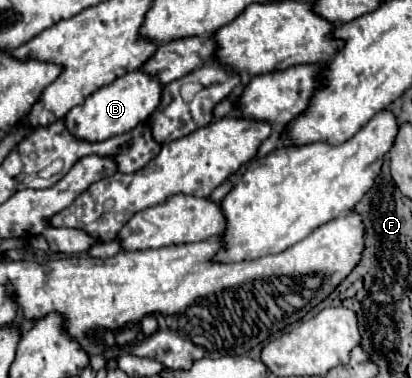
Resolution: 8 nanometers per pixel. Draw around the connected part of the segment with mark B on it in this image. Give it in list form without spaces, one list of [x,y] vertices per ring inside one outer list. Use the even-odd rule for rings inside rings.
[[[129,72],[115,82],[93,92],[83,104],[71,108],[65,114],[65,128],[79,140],[97,142],[107,140],[111,136],[119,136],[123,132],[133,130],[137,124],[145,122],[149,112],[157,108],[157,100],[161,100],[161,84],[153,80],[153,76],[145,76],[143,72]]]

